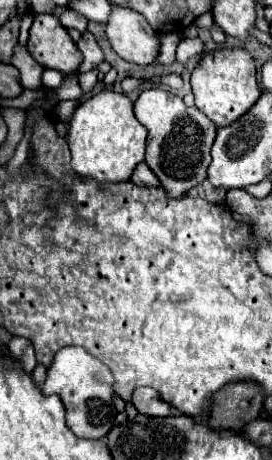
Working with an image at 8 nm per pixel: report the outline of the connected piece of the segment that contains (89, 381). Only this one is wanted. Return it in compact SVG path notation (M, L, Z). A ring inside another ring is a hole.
M67 346L55 354L41 390L45 394L61 396L67 412L67 426L79 438L105 438L105 434L109 434L109 428L113 428L113 420L117 416L117 410L113 406L113 384L113 372L109 372L107 364L95 360L95 356L81 346Z

